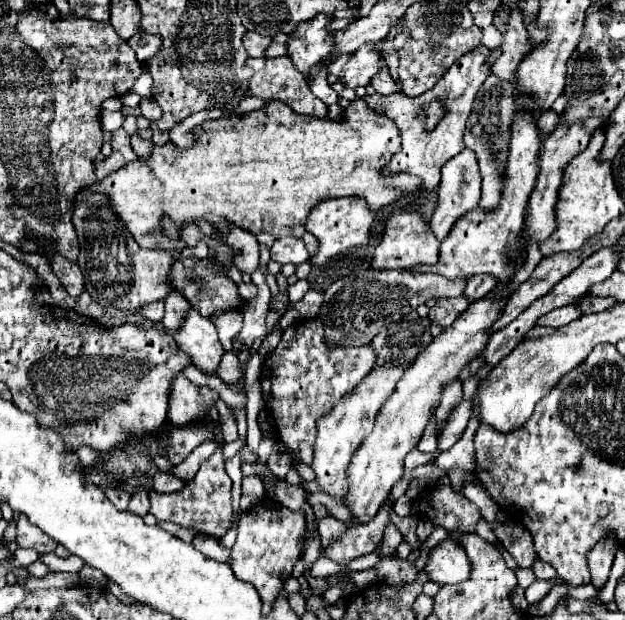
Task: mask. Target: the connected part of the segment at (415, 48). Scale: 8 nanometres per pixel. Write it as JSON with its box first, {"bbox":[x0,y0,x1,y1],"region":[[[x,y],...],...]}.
{"bbox":[397,27,481,97],"region":[[[471,27],[471,29],[453,29],[453,33],[439,45],[427,45],[425,41],[407,41],[403,45],[403,49],[397,51],[399,55],[399,81],[401,81],[401,89],[405,95],[409,97],[417,97],[417,95],[423,95],[425,91],[429,91],[431,87],[435,87],[435,83],[445,75],[445,71],[461,57],[465,55],[467,51],[475,49],[479,43],[481,43],[481,29],[479,27]]]}

